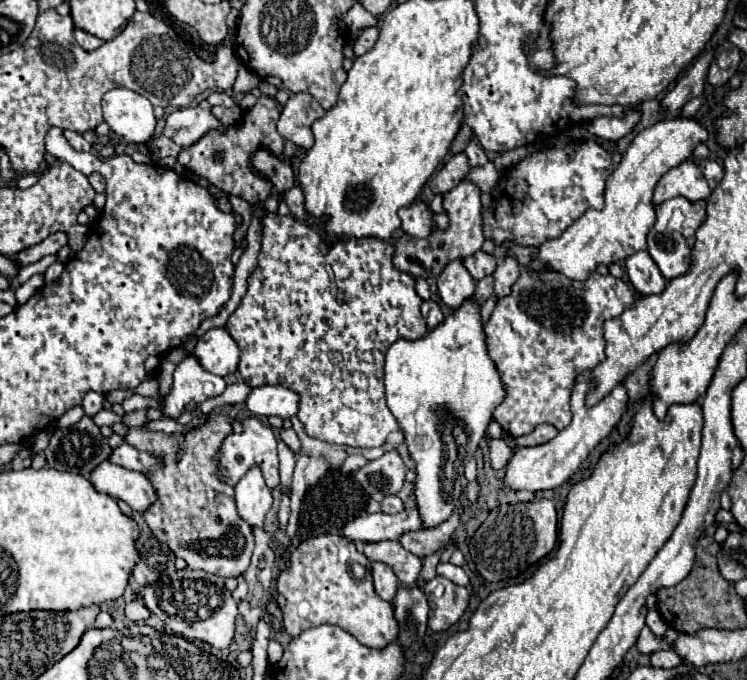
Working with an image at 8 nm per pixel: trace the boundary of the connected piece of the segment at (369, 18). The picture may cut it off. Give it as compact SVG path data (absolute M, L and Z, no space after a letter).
M359 1L353 3L353 7L345 13L343 21L347 23L347 27L349 27L353 33L355 33L355 31L363 31L363 29L367 29L367 27L371 27L371 25L377 25L377 17L373 17L369 11L365 11Z

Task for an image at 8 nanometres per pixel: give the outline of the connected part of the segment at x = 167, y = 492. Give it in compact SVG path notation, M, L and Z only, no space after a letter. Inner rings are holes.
M147 409L123 415L127 427L125 441L139 451L155 455L159 467L143 475L153 483L157 501L143 513L153 535L163 541L175 557L187 561L189 569L201 569L219 577L239 577L249 567L255 537L253 529L239 517L235 489L217 477L219 451L223 441L233 433L233 419L225 413L195 417L179 433L155 433L145 429L149 423ZM183 453L179 461L175 455Z

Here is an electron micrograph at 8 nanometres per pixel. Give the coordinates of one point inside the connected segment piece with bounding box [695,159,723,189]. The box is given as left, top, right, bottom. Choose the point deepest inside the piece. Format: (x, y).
(711, 170)

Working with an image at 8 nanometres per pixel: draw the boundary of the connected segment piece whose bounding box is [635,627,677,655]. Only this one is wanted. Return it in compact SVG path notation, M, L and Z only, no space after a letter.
M643 627L639 633L639 639L635 643L635 647L639 649L641 655L649 655L653 651L661 651L661 649L671 649L671 643L677 639L677 633L667 633L665 639L657 639L649 627Z

